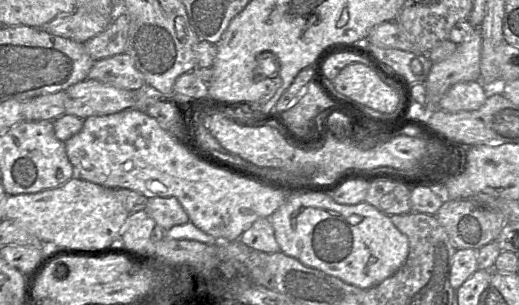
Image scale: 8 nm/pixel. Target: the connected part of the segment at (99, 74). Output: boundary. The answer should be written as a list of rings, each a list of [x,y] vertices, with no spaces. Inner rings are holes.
[[[126,52],[95,61],[87,79],[126,90],[137,90],[146,84],[143,74]]]

